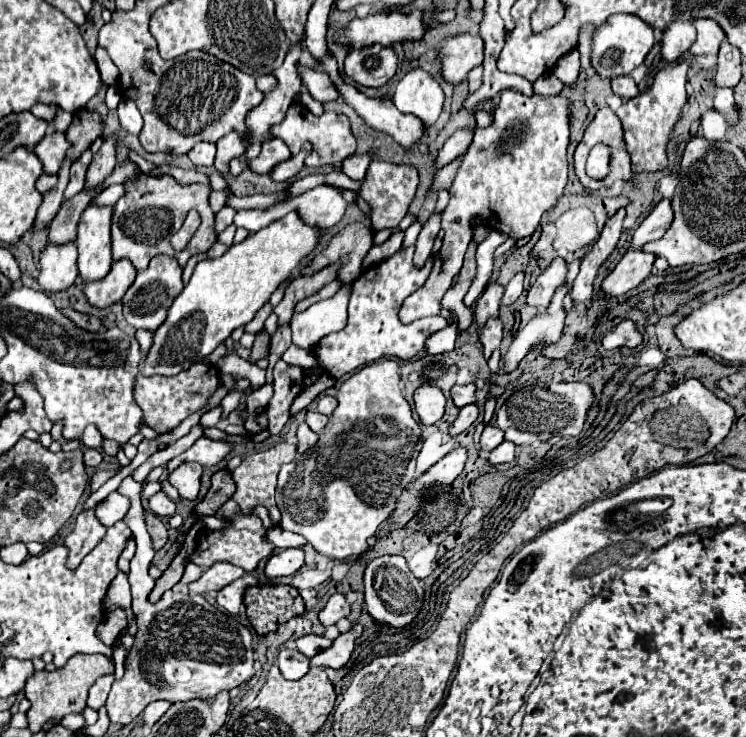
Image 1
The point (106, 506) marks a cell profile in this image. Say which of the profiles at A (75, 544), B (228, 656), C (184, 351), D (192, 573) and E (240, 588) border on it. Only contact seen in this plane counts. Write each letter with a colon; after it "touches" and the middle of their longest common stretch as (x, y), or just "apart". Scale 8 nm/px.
A: touches (99, 519)
B: touches (129, 500)
C: apart
D: apart
E: apart

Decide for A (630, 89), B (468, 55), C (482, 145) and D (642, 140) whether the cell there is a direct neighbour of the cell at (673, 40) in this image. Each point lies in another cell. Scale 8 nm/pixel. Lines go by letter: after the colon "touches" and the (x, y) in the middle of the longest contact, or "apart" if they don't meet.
A: apart
B: apart
C: apart
D: touches (672, 62)

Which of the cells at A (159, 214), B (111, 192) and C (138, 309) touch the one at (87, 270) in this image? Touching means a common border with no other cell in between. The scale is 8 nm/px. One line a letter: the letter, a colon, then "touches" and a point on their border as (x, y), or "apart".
A: touches (110, 234)
B: touches (101, 205)
C: apart

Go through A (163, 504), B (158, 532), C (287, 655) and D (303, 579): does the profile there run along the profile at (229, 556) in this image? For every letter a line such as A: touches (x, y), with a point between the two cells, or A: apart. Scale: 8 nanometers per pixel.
A: apart
B: apart
C: apart
D: apart

